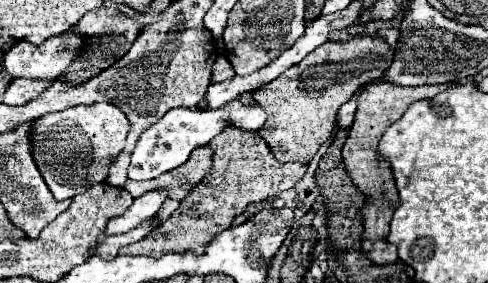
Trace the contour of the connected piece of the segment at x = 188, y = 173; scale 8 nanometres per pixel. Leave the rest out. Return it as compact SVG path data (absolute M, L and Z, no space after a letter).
M201 146L191 152L189 160L183 166L179 166L171 172L165 172L165 174L157 176L157 180L149 180L149 182L127 180L125 190L129 190L133 198L139 198L149 190L161 190L161 188L167 190L169 188L169 198L183 200L195 188L195 184L199 184L209 174L211 164L213 164L213 150L209 146Z

